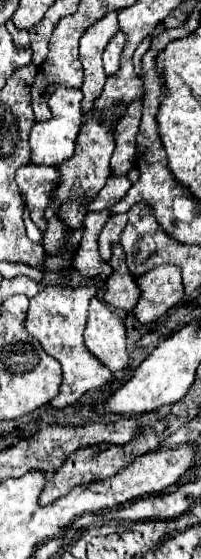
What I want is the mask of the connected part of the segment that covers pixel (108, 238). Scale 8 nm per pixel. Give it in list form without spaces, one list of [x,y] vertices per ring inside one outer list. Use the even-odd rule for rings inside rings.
[[[115,214],[111,216],[111,220],[105,224],[101,236],[99,236],[99,246],[101,246],[101,256],[105,260],[111,258],[111,250],[115,244],[119,244],[119,236],[123,232],[123,228],[127,226],[127,214]]]

